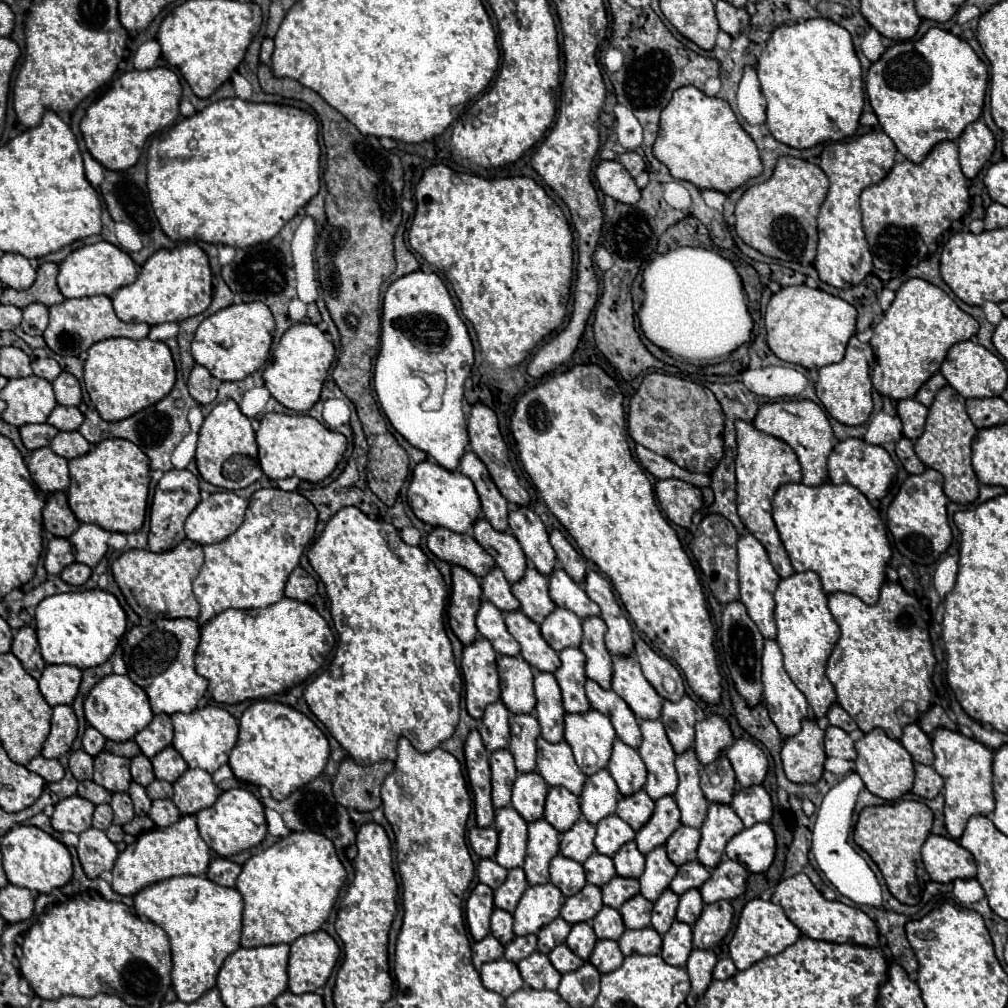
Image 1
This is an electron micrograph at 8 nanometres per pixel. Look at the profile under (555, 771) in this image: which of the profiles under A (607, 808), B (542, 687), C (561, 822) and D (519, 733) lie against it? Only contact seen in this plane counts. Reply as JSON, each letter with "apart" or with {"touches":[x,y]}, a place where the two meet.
{"A":{"touches":[583,786]},"B":{"touches":[549,741]},"C":{"touches":[565,788]},"D":{"touches":[536,751]}}

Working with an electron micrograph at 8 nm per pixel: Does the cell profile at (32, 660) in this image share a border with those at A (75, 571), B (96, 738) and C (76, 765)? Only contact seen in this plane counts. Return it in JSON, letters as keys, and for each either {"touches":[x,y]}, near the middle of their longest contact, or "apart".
{"A":"apart","B":"apart","C":"apart"}

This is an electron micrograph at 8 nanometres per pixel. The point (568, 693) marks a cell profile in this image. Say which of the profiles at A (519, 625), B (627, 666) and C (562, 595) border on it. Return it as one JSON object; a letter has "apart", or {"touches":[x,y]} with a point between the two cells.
{"A":{"touches":[560,662]},"B":"apart","C":"apart"}

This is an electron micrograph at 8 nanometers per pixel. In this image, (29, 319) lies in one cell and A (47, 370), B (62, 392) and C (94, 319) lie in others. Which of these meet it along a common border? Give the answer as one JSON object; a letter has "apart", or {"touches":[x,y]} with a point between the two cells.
{"A":"apart","B":"apart","C":{"touches":[48,321]}}

